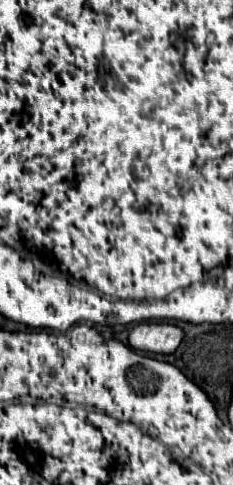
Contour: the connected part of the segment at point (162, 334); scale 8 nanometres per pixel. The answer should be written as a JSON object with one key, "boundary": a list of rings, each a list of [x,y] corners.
{"boundary":[[[141,323],[137,325],[127,343],[133,349],[147,351],[147,353],[173,353],[183,339],[183,331],[171,323]]]}

